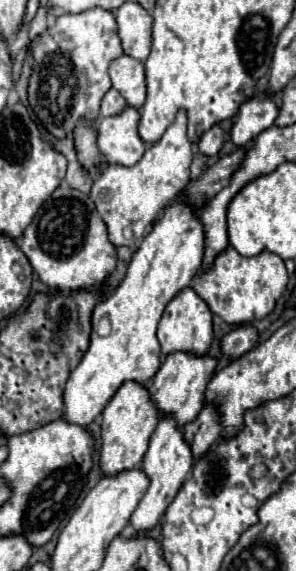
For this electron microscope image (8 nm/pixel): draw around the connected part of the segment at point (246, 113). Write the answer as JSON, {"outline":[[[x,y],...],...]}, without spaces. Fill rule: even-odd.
{"outline":[[[262,94],[260,98],[252,98],[244,102],[234,118],[234,128],[230,132],[232,142],[234,144],[252,142],[254,136],[258,136],[260,132],[264,132],[274,124],[276,114],[278,114],[278,108],[270,98],[270,94]]]}

